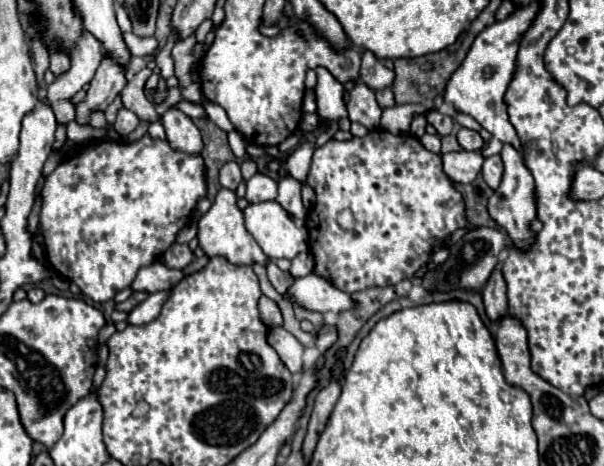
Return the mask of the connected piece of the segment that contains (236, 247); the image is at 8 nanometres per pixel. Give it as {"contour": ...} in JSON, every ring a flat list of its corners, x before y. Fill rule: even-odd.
{"contour":[[219,189,211,209,207,213,201,215,199,223,197,223,197,239,199,239,199,247,205,251,207,257,225,257,231,265,253,265,259,263,263,267,269,265,269,257,259,249,259,245,255,243,255,239,247,233,245,229,245,219,243,219,243,211,237,207,237,195,229,189]]}

